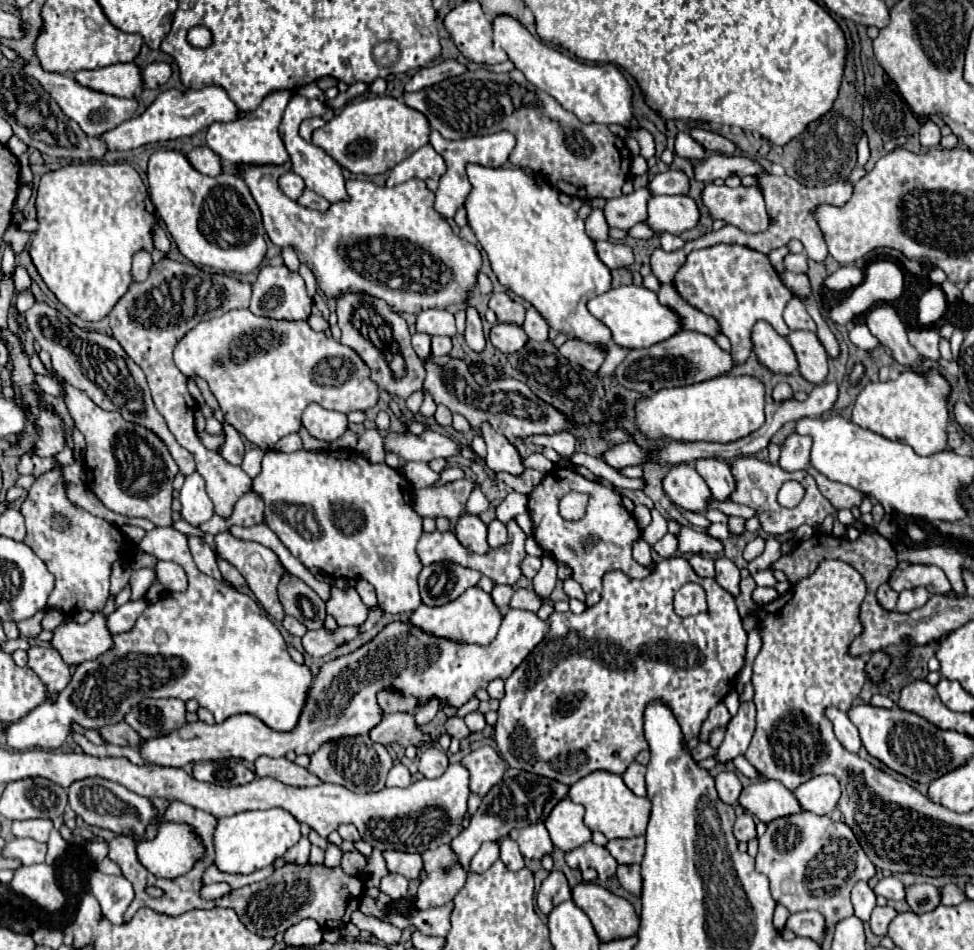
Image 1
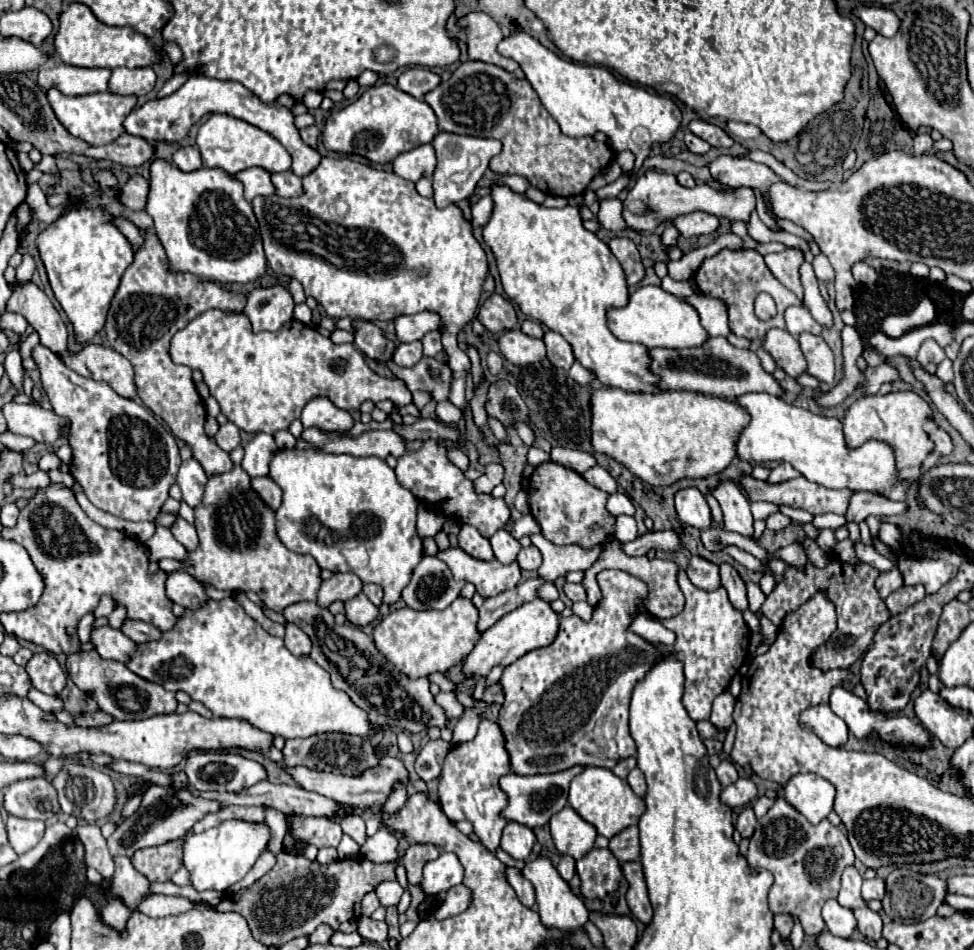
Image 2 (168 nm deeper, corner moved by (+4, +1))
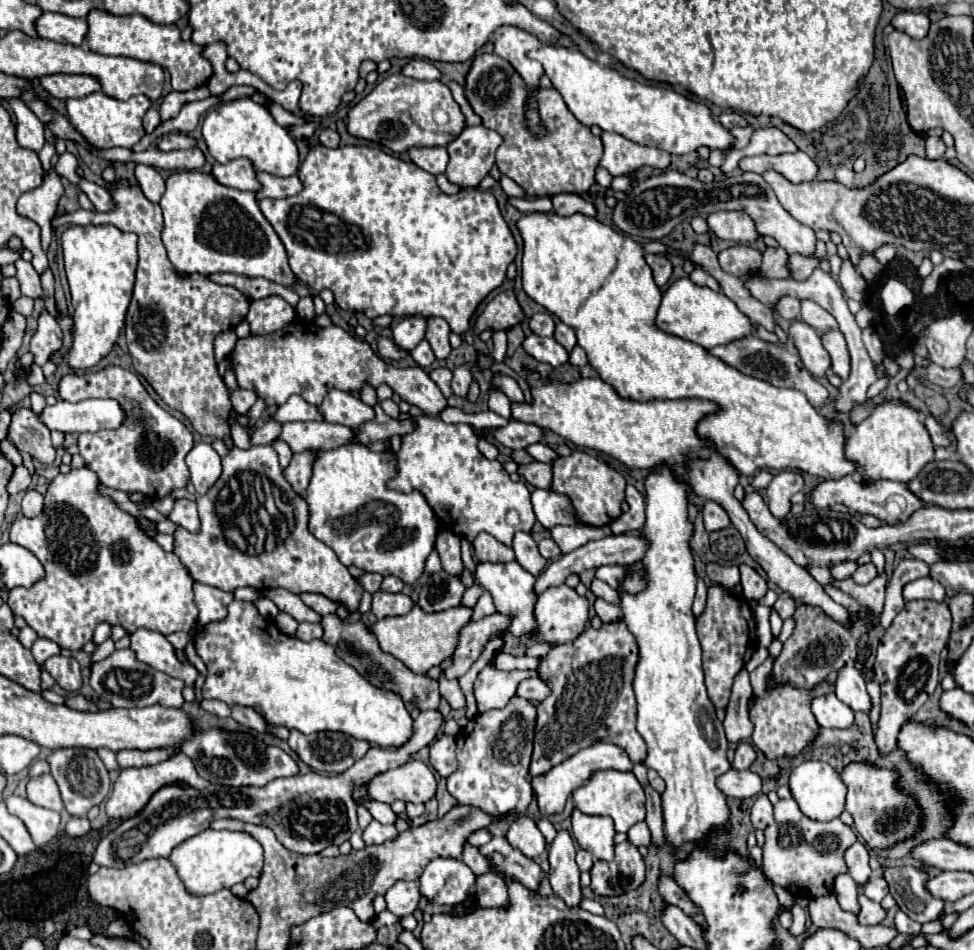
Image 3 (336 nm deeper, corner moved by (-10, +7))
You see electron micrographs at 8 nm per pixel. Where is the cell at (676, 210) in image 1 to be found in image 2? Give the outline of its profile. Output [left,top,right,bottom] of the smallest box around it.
[674,211,720,237]

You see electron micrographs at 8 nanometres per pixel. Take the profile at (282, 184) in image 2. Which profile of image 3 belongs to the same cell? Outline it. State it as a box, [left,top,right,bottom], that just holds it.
[256,173,302,199]

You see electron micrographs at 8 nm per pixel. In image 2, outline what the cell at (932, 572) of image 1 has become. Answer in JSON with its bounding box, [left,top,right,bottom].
[898,557,958,595]

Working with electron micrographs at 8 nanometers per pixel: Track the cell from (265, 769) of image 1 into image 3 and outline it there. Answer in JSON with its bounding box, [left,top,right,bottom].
[362,761,436,805]

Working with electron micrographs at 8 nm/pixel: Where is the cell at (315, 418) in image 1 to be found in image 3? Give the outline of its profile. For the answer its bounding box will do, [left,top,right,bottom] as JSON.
[318,389,374,427]

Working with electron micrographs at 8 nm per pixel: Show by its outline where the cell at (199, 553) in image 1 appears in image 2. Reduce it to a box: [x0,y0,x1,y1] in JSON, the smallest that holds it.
[170,515,198,551]

